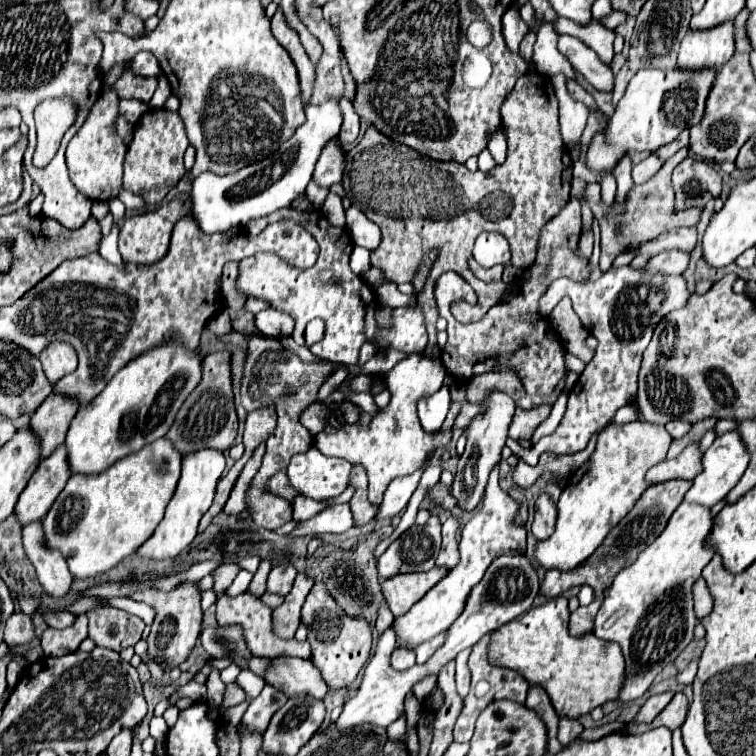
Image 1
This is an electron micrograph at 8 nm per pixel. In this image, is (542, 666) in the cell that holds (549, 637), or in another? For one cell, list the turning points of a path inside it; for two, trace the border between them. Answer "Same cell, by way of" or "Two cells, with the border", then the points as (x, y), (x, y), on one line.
Same cell, by way of (550, 652)

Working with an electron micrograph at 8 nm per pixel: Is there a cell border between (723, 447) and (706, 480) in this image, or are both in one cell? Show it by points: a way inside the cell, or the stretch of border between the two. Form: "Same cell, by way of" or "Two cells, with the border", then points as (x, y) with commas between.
Same cell, by way of (720, 464)

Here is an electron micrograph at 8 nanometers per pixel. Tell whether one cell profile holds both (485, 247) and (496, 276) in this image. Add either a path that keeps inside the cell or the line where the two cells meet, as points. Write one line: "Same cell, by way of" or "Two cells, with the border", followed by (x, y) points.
Two cells, with the border (473, 259), (480, 266), (483, 266), (487, 269), (497, 266), (498, 264), (503, 264), (505, 267)

